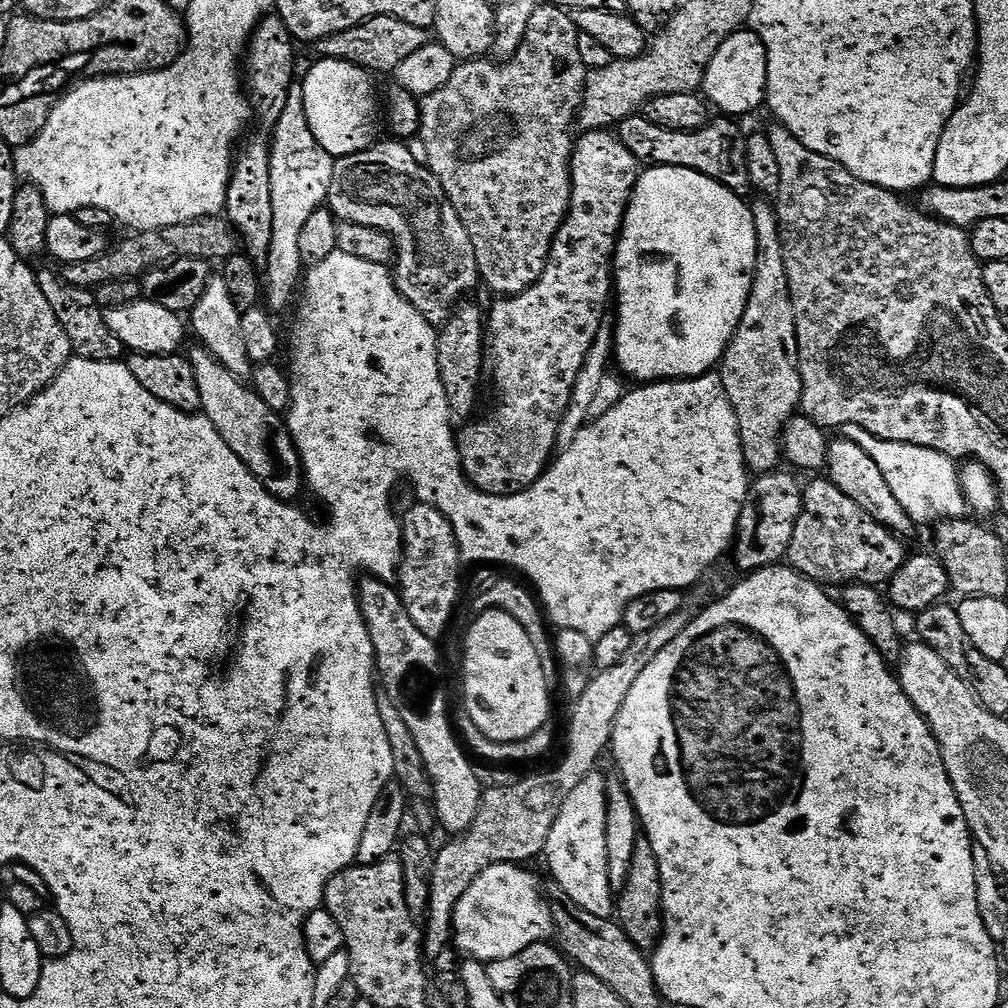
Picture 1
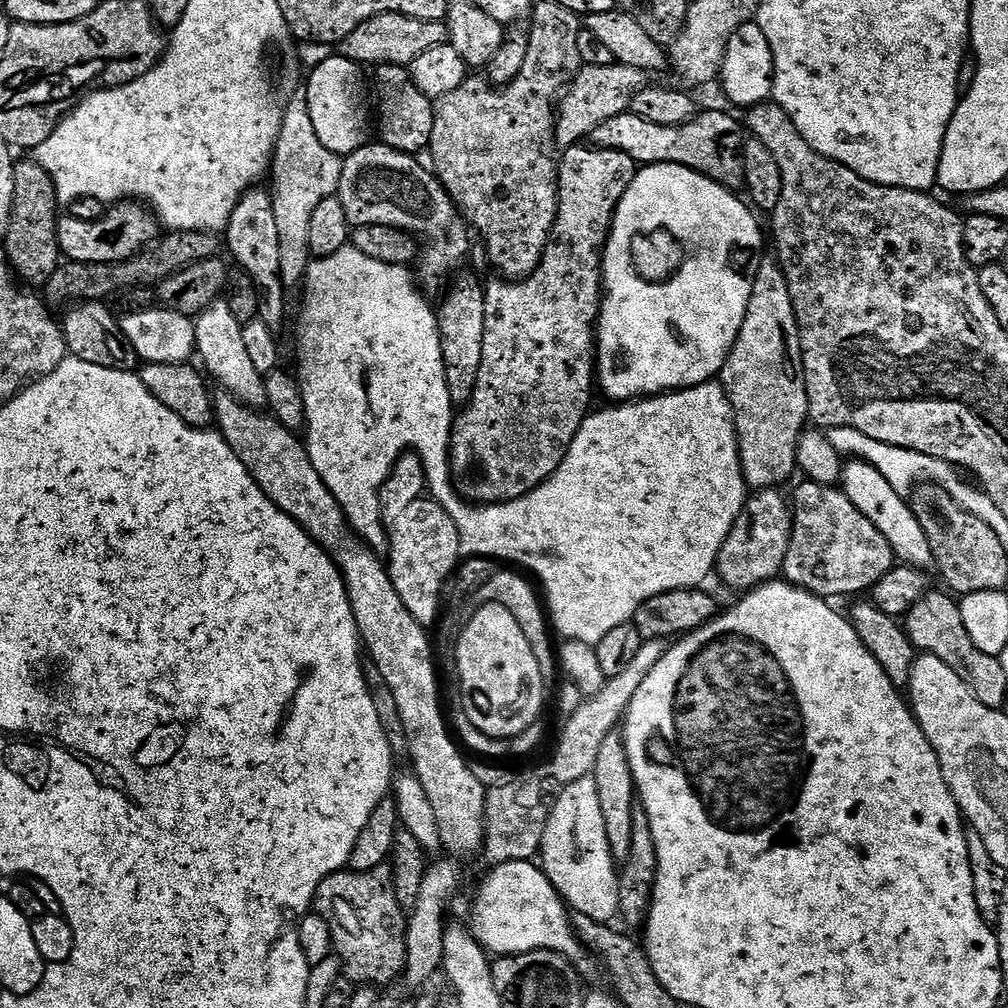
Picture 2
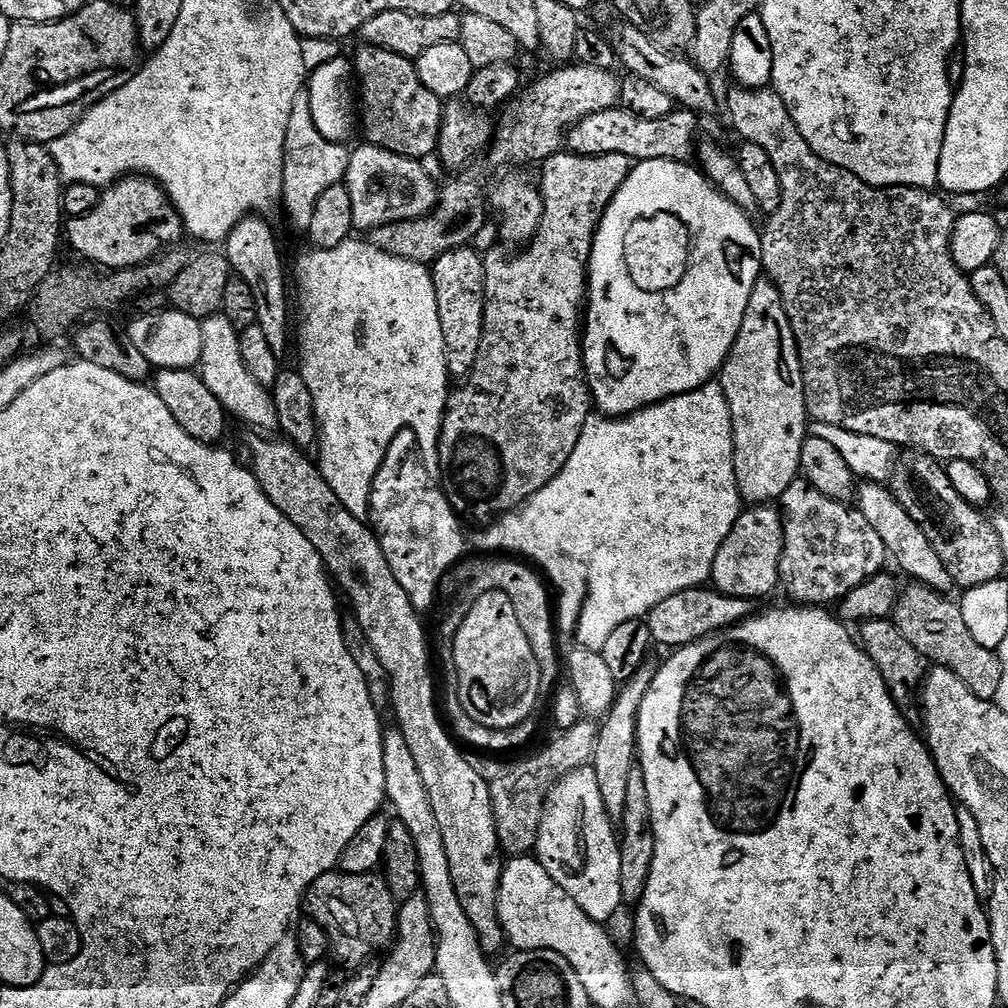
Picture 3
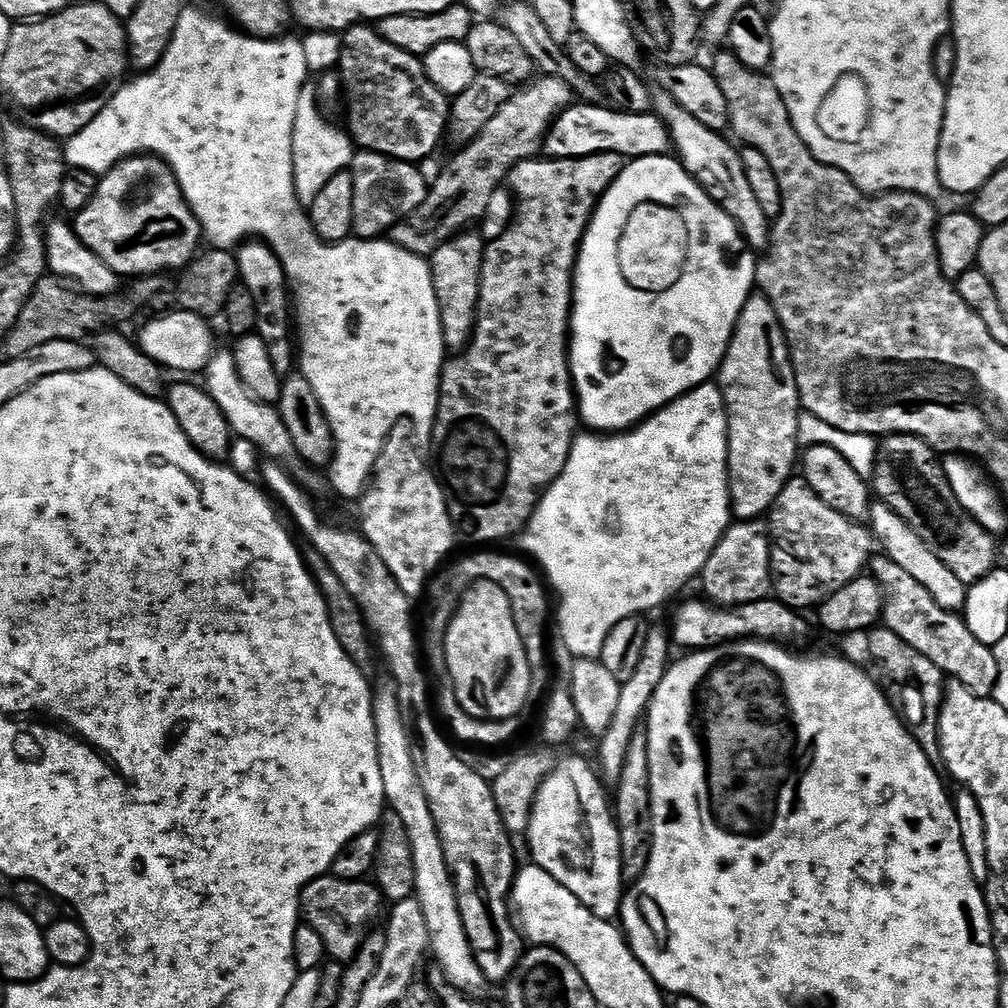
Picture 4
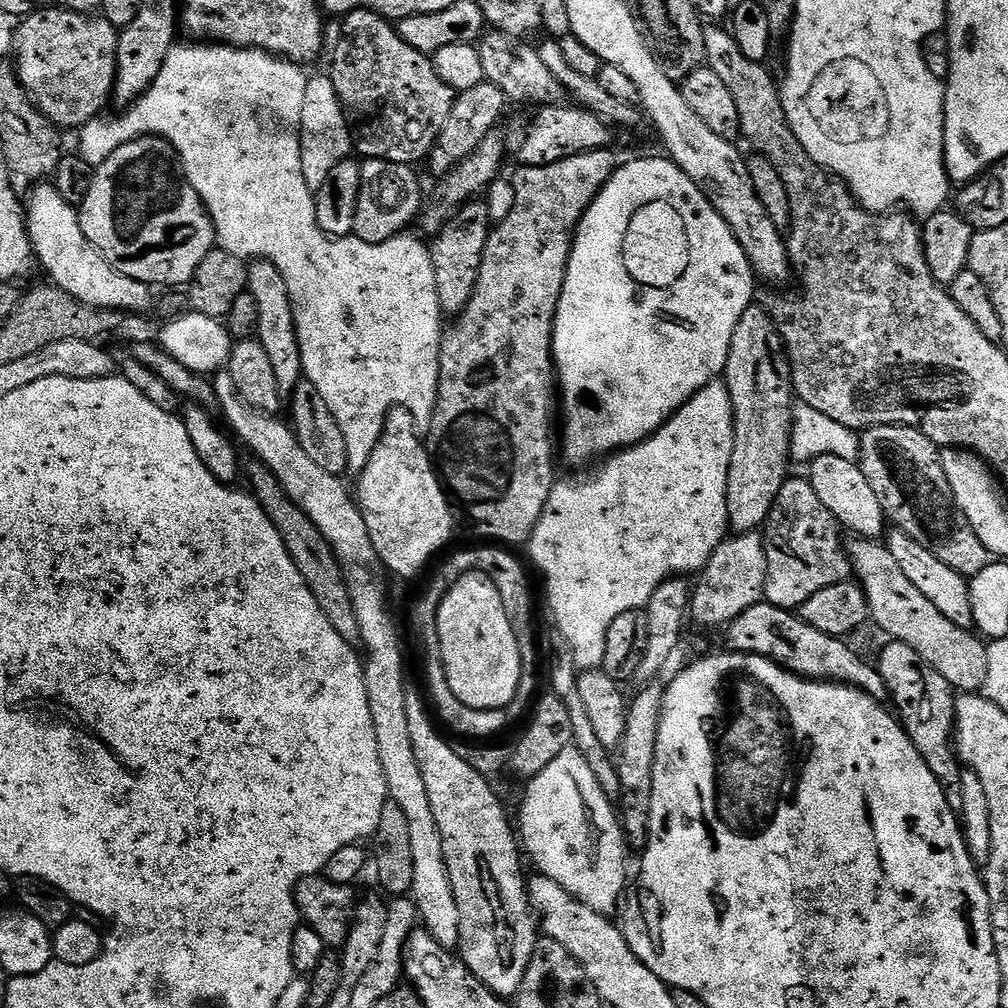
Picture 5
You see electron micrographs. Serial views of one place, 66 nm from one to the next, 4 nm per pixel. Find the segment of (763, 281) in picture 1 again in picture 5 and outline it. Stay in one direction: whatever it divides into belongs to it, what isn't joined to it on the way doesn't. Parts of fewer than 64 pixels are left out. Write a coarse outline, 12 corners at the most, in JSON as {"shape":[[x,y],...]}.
{"shape":[[763,307],[733,331],[728,527],[763,529],[789,475],[792,368]]}

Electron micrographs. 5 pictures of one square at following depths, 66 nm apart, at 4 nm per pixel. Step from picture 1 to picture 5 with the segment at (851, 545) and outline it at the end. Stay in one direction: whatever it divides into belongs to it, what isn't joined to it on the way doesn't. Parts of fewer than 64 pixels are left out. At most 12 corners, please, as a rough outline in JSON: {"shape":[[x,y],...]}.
{"shape":[[785,479],[762,529],[764,600],[799,610],[849,579],[834,514]]}

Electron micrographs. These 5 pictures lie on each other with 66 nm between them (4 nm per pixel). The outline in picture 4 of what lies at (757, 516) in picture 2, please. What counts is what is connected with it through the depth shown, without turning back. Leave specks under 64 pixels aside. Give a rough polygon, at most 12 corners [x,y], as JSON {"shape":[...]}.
{"shape":[[769,525],[727,528],[702,573],[722,608],[769,599]]}

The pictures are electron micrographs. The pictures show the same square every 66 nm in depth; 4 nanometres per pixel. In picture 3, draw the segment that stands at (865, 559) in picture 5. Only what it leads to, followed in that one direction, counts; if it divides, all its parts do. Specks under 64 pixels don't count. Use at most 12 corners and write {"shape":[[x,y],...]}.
{"shape":[[912,582],[894,622],[925,661],[995,701],[999,655],[955,599]]}

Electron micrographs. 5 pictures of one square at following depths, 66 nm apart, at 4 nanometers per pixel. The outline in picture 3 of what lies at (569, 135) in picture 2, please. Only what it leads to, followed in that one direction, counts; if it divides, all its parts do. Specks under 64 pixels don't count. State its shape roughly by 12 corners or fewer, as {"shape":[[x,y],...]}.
{"shape":[[579,62],[527,85],[495,125],[498,167],[548,160],[619,105],[615,71]]}

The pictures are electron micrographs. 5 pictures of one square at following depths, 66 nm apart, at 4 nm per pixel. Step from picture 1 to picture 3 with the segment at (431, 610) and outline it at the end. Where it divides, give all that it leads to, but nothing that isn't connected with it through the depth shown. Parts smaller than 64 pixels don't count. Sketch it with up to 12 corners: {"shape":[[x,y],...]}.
{"shape":[[390,442],[368,511],[398,586],[427,614],[464,552],[461,517]]}

